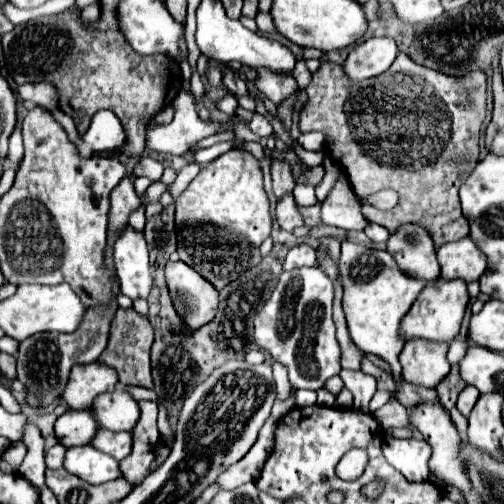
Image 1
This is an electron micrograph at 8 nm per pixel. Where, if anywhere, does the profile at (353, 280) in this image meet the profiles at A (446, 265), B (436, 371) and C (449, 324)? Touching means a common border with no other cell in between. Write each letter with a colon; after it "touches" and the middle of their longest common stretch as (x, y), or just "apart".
A: apart
B: touches (400, 362)
C: touches (406, 314)

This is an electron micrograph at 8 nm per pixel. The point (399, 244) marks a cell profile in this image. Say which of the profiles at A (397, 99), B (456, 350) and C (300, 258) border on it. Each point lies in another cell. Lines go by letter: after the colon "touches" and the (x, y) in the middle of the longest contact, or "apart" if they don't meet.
A: touches (420, 227)
B: apart
C: apart

